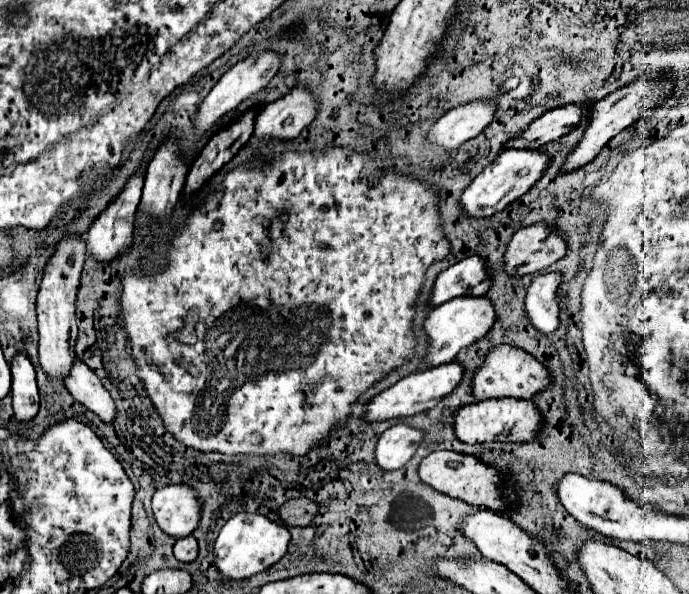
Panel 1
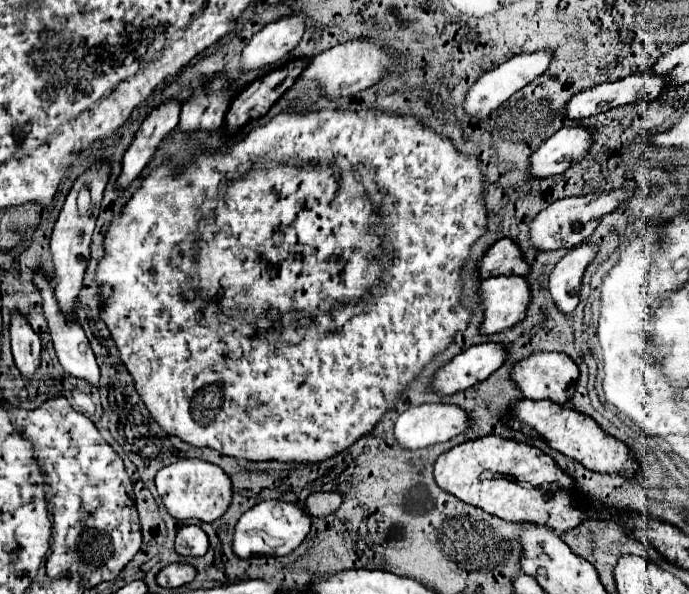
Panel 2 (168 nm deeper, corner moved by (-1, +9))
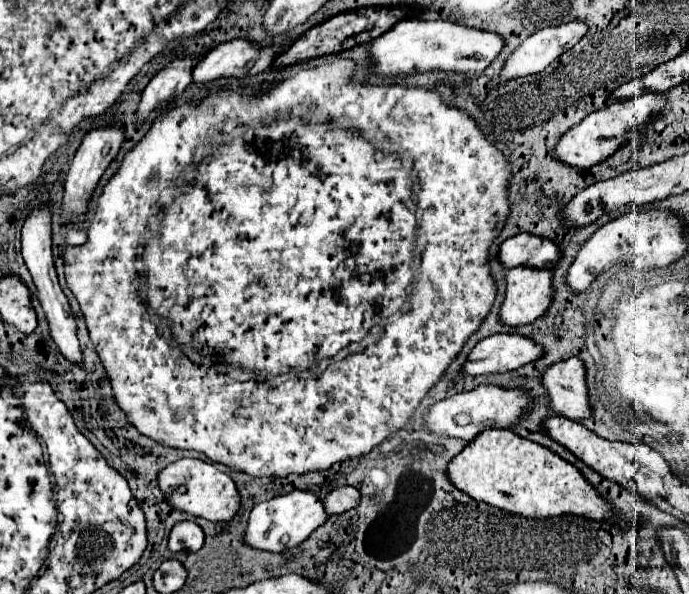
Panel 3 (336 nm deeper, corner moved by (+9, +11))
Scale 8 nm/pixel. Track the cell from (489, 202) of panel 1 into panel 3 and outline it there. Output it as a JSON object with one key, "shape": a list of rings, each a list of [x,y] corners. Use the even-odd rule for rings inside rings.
{"shape":[[[644,95],[644,97],[634,97],[622,103],[612,103],[600,111],[590,113],[588,117],[584,117],[584,121],[580,121],[578,125],[574,125],[572,129],[568,129],[564,135],[560,135],[558,143],[554,145],[554,159],[558,159],[564,165],[570,167],[578,167],[578,169],[590,169],[592,165],[600,163],[606,155],[612,155],[612,151],[616,151],[622,141],[626,139],[634,139],[636,131],[644,127],[644,123],[648,123],[652,119],[654,113],[662,111],[666,97],[664,95]]]}

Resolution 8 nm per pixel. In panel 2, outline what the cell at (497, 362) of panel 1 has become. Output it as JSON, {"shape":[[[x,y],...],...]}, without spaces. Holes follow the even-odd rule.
{"shape":[[[534,353],[534,355],[522,359],[514,367],[512,377],[518,383],[518,387],[522,389],[526,399],[534,399],[534,401],[548,399],[558,405],[568,405],[570,399],[574,397],[574,387],[576,387],[574,381],[578,381],[580,369],[566,353]]]}

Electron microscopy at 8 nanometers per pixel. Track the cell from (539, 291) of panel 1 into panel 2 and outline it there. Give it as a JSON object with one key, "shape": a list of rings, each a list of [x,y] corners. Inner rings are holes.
{"shape":[[[582,243],[570,249],[570,253],[550,273],[550,293],[560,311],[572,313],[580,303],[582,277],[586,267],[594,261],[596,253],[598,245]]]}

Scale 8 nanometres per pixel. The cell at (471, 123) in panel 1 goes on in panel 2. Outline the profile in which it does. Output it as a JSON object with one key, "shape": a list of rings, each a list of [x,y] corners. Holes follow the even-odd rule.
{"shape":[[[540,49],[534,53],[520,53],[514,55],[512,59],[508,59],[506,63],[498,65],[496,69],[484,73],[468,91],[466,101],[464,101],[464,109],[468,115],[476,117],[476,119],[486,119],[494,109],[498,109],[508,97],[512,97],[516,91],[520,91],[522,87],[526,87],[528,83],[532,83],[536,79],[536,75],[542,75],[546,71],[546,67],[550,65],[552,59],[552,49]]]}

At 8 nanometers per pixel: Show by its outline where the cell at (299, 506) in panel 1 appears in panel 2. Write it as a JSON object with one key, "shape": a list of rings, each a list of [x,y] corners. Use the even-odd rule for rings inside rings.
{"shape":[[[312,493],[306,499],[306,507],[312,517],[332,515],[340,507],[340,503],[342,503],[342,495],[338,493]]]}

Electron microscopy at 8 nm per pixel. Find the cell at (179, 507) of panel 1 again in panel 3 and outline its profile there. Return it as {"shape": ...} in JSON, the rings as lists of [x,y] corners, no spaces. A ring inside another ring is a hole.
{"shape":[[[180,459],[164,469],[158,471],[158,487],[160,491],[168,497],[170,505],[176,511],[194,515],[194,517],[204,517],[208,521],[230,521],[240,507],[240,495],[236,491],[234,481],[218,471],[212,463],[200,461],[200,459]]]}

